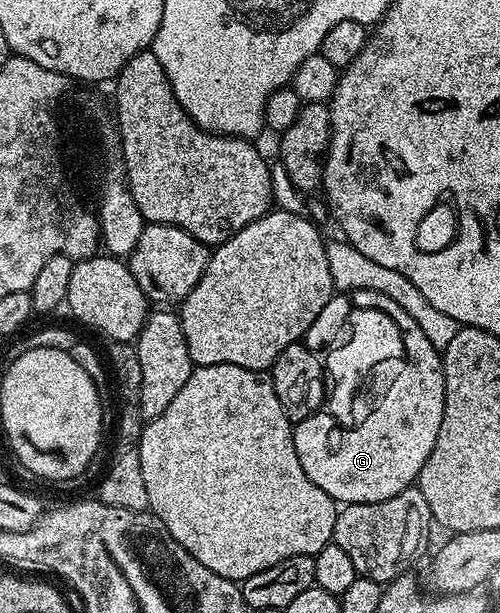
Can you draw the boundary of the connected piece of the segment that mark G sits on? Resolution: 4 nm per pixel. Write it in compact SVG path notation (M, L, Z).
M356 290L354 304L362 304L362 308L386 308L386 312L402 324L406 348L410 348L410 368L398 376L398 384L390 388L390 396L382 400L382 408L378 408L358 432L338 432L338 423L326 410L319 410L293 425L296 458L300 458L304 474L342 506L384 502L417 481L424 462L428 462L432 454L432 446L436 446L446 397L442 354L428 342L424 330L420 330L392 298L384 298L384 294Z

